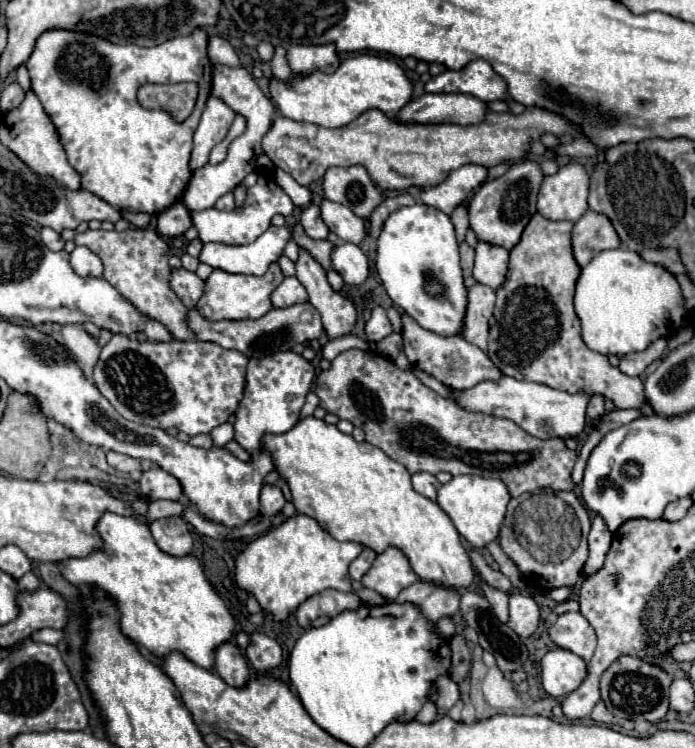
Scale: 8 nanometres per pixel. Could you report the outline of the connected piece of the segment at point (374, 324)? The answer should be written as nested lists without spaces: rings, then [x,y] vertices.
[[[375,306],[373,312],[371,312],[371,318],[365,324],[365,338],[369,342],[379,342],[385,336],[389,336],[391,332],[393,332],[393,328],[391,328],[391,324],[387,320],[385,310],[381,306]]]

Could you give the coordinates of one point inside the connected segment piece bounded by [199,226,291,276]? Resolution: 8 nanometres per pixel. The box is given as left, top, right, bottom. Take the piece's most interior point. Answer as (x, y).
(254, 258)

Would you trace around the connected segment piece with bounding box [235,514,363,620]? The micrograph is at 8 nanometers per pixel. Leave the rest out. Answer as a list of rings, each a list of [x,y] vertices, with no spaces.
[[[305,514],[287,518],[281,526],[259,536],[237,556],[235,576],[237,584],[255,594],[265,612],[271,612],[275,620],[287,620],[289,612],[313,594],[327,588],[341,592],[353,592],[349,564],[361,554],[359,542],[339,542],[327,534],[317,520]]]

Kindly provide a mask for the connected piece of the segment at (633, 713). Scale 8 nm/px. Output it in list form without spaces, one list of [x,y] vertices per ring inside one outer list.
[[[621,656],[621,660],[613,662],[601,676],[601,698],[605,706],[613,716],[627,720],[663,720],[669,710],[669,688],[671,676],[663,668],[631,656]]]

